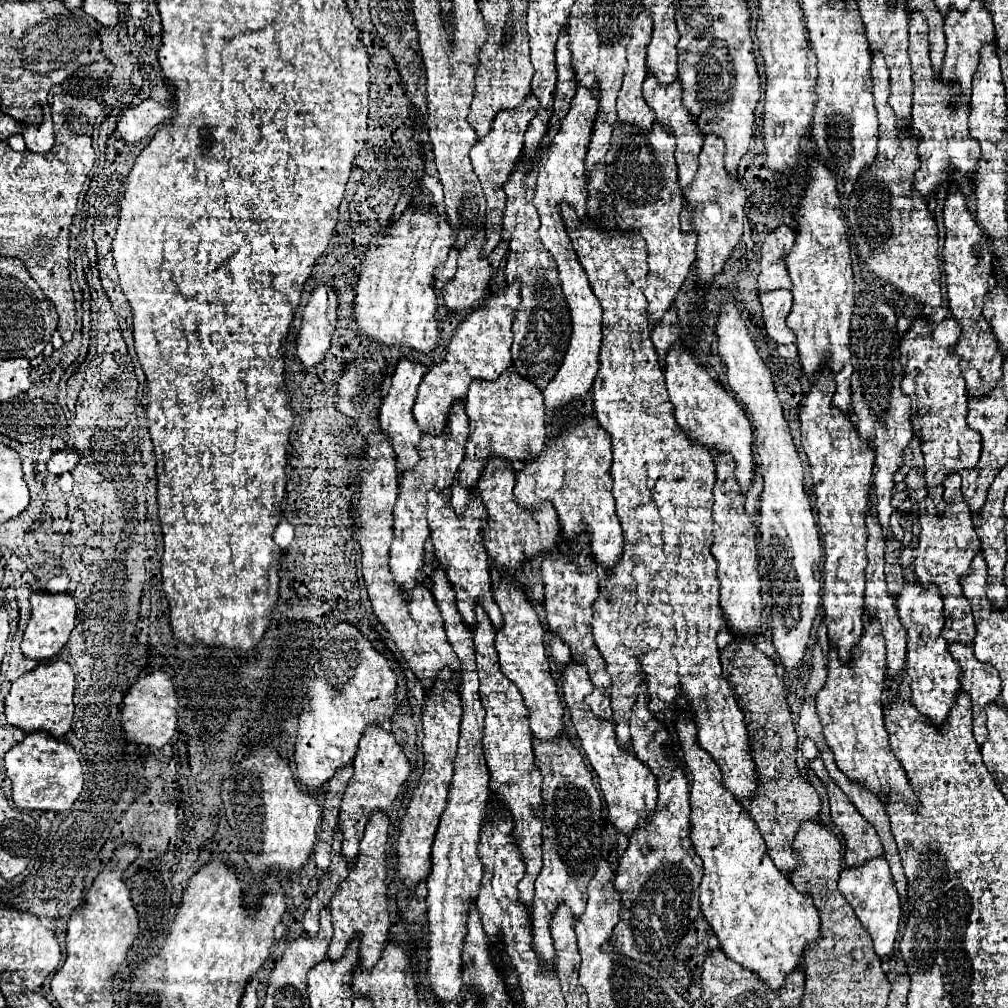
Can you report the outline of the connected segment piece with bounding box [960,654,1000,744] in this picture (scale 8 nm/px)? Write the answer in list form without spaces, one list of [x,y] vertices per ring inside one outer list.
[[[964,654],[962,664],[962,690],[970,694],[972,700],[972,716],[974,716],[974,738],[978,744],[986,740],[986,706],[996,702],[1000,694],[1000,676],[992,664],[982,664],[974,656]]]

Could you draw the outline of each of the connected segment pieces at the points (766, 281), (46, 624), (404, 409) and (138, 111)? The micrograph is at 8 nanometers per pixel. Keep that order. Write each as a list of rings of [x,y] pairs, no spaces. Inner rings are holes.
[[[778,226],[770,232],[762,244],[760,256],[760,274],[758,274],[758,290],[778,290],[778,288],[792,288],[788,270],[786,270],[786,254],[794,246],[794,232],[788,226]]]
[[[34,592],[30,596],[32,606],[32,618],[28,622],[28,628],[24,632],[22,640],[22,654],[32,660],[50,660],[54,658],[60,648],[68,642],[68,636],[76,622],[76,604],[70,594],[42,594]]]
[[[400,358],[398,366],[396,366],[396,372],[392,376],[392,388],[386,394],[386,398],[382,402],[382,408],[380,408],[380,428],[392,440],[392,446],[396,450],[398,472],[412,470],[414,464],[418,462],[418,452],[416,452],[414,444],[422,438],[422,430],[418,428],[418,424],[416,424],[414,416],[412,416],[412,406],[414,406],[414,400],[416,400],[418,386],[420,386],[420,382],[422,382],[426,372],[428,372],[428,368],[424,364],[408,360],[408,358]]]
[[[144,100],[140,106],[136,106],[134,110],[128,110],[126,114],[122,114],[120,122],[116,124],[116,138],[124,140],[126,144],[134,144],[140,142],[142,138],[146,138],[150,134],[150,130],[156,124],[162,124],[166,118],[170,118],[172,112],[166,112],[166,104]]]

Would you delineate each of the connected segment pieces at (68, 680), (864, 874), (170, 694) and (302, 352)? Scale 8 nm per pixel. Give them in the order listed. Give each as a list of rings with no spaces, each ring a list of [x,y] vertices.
[[[56,660],[48,666],[38,666],[32,672],[22,674],[14,684],[10,694],[6,696],[6,720],[14,728],[28,732],[44,730],[54,738],[64,736],[72,724],[72,694],[74,694],[74,674],[68,662]]]
[[[884,856],[868,860],[866,864],[862,864],[858,868],[844,868],[840,872],[838,888],[840,888],[842,896],[848,900],[848,904],[852,906],[852,910],[858,916],[858,920],[862,922],[862,926],[870,932],[876,954],[880,958],[892,954],[900,918],[902,918],[902,910],[900,910],[900,898],[898,898],[898,892],[896,892],[896,886],[894,886],[894,880],[892,880],[892,874],[890,874],[890,868],[888,868]]]
[[[164,672],[140,676],[140,680],[126,694],[122,706],[122,728],[126,732],[126,738],[152,748],[162,748],[172,740],[176,732],[176,722],[178,722],[178,698],[170,676]]]
[[[318,286],[310,294],[296,340],[296,354],[304,366],[318,364],[328,352],[330,338],[338,320],[336,306],[336,292],[330,286]]]

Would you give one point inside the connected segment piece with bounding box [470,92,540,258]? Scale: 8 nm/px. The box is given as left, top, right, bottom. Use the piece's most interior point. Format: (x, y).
(493, 157)

